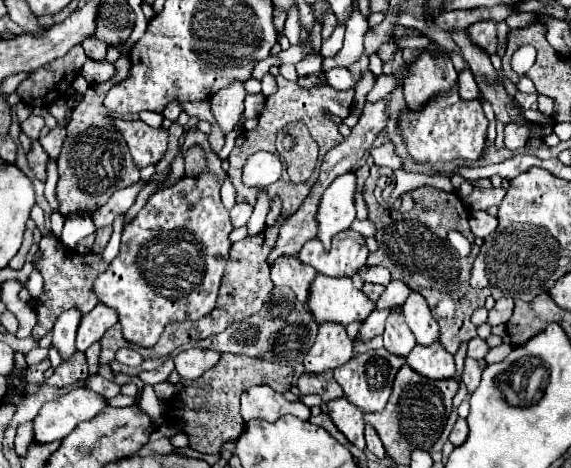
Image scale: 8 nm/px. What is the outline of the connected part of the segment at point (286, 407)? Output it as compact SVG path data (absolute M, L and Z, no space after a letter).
M268 385L250 387L242 393L242 417L248 423L250 419L262 419L274 423L282 415L296 415L302 421L308 421L310 409L302 401L288 401L282 393L270 389Z

